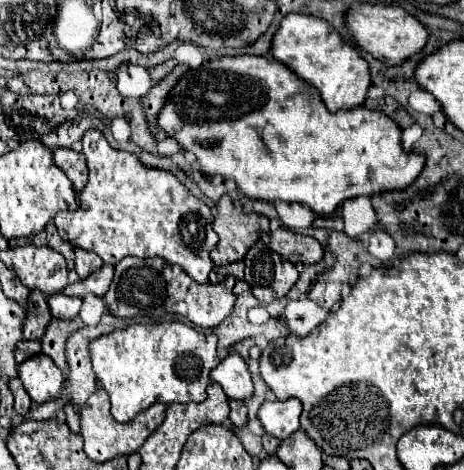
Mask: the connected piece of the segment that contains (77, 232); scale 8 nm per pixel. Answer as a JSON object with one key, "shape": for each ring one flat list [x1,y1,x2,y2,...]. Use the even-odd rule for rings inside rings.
{"shape":[[86,131,86,135,82,137,82,145,90,175,86,187,80,193,80,207,70,213,58,213,54,219,60,237,72,247,96,253,108,265,116,265,128,256,140,259,162,257,172,265,180,265,196,283,206,283,214,267,210,251,218,243,218,235,212,231,212,209,204,205,198,197,192,197,172,173,150,169,142,165,132,153,112,149,100,131]]}

